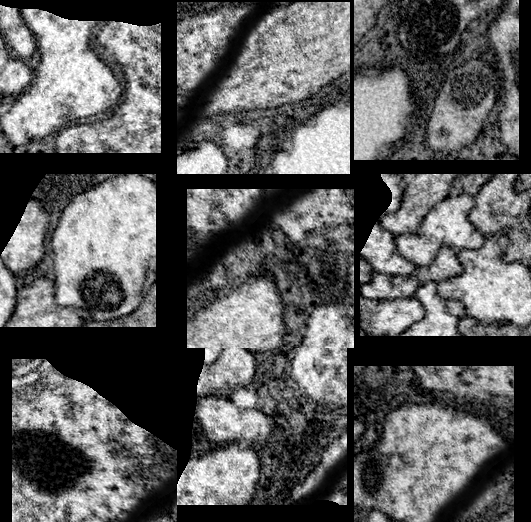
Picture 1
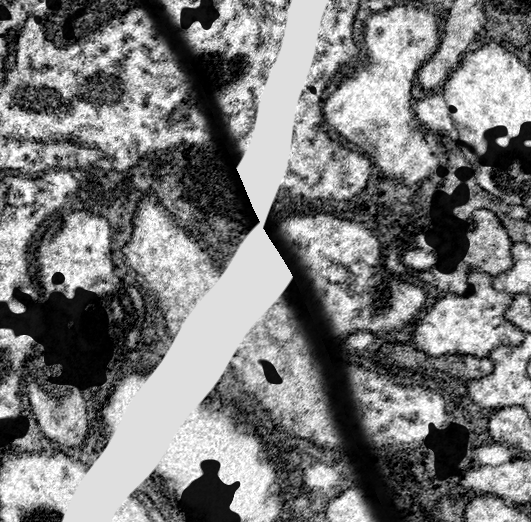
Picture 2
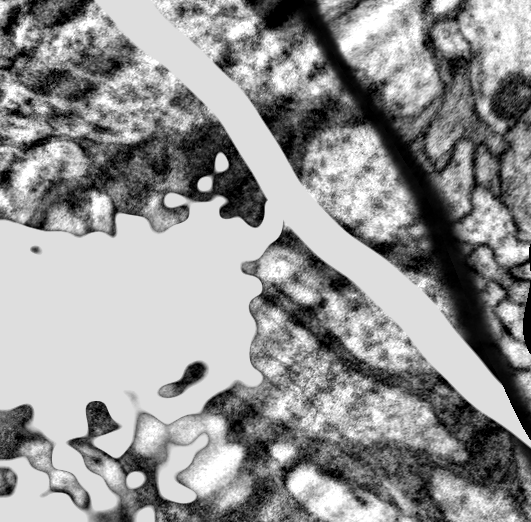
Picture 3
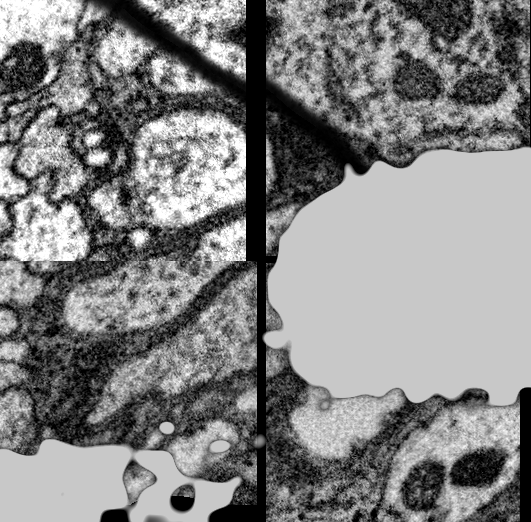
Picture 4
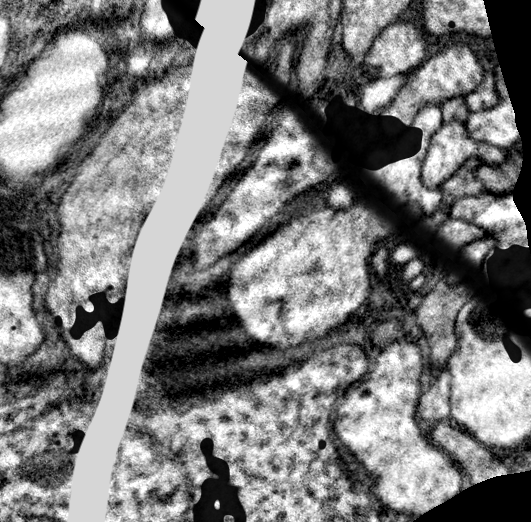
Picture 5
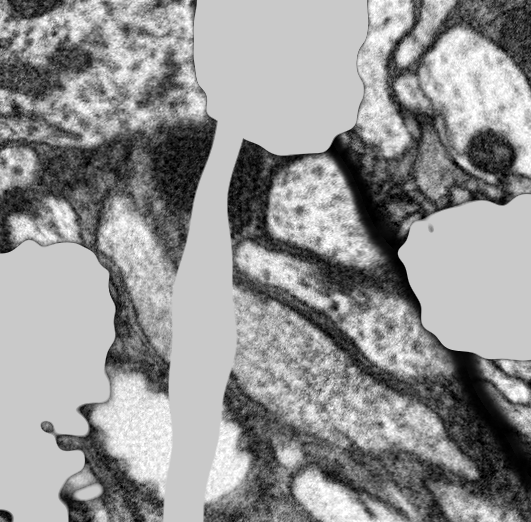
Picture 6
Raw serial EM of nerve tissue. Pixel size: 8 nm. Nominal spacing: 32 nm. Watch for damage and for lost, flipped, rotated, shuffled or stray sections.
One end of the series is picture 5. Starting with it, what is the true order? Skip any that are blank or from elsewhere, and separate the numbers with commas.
5, 4, 2, 1, 6, 3

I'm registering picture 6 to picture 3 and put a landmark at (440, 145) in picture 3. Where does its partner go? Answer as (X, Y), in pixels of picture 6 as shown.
(435, 189)

